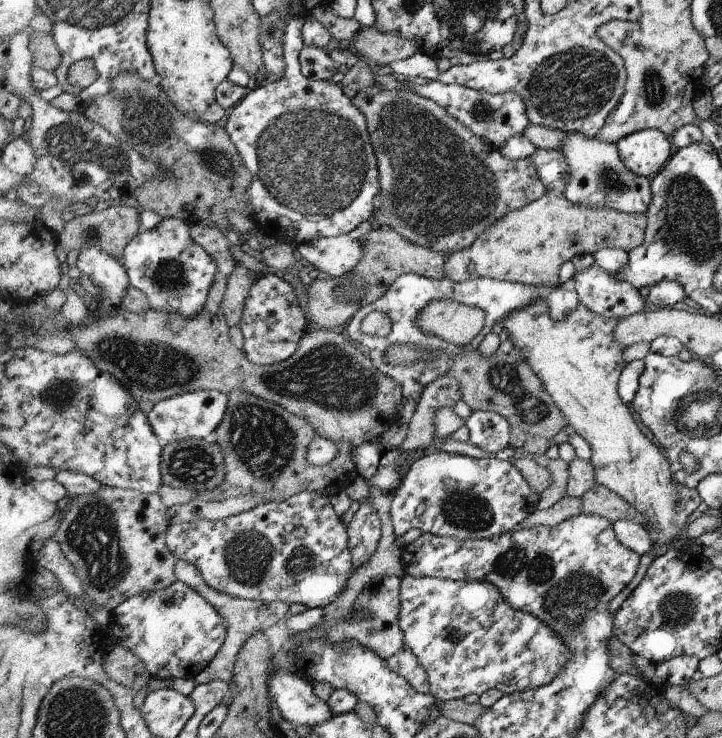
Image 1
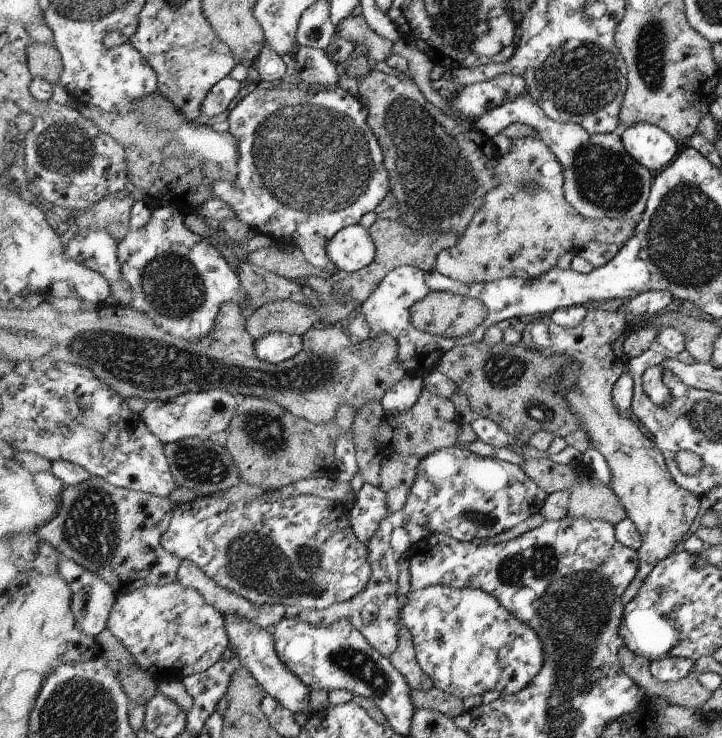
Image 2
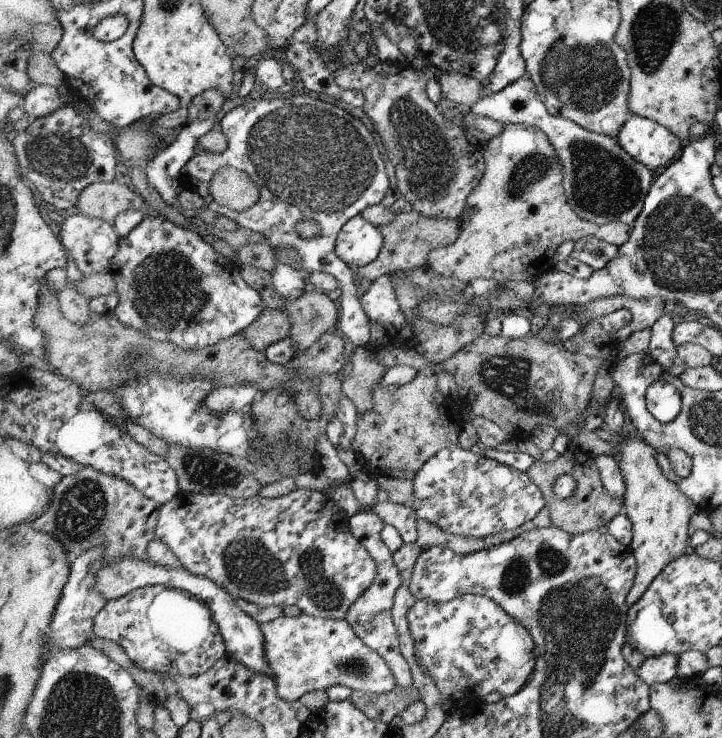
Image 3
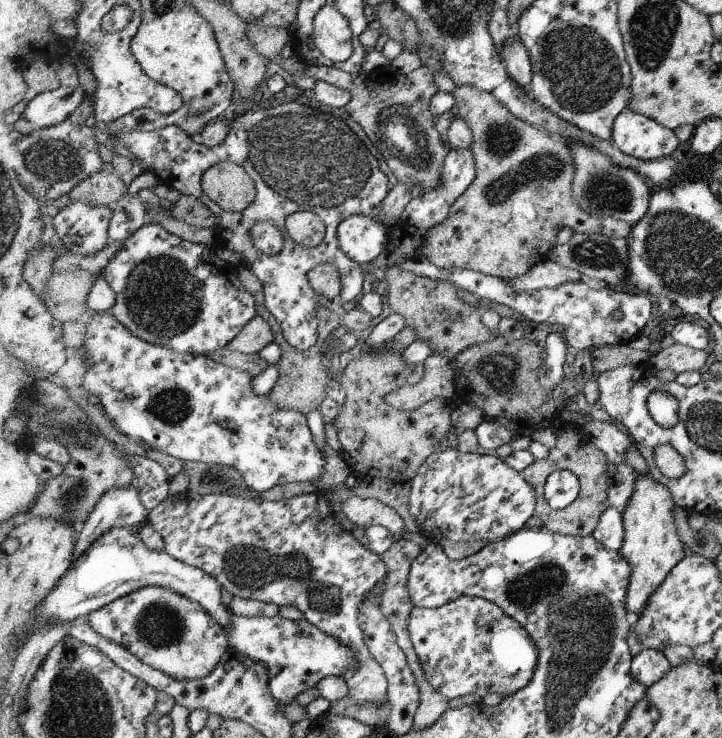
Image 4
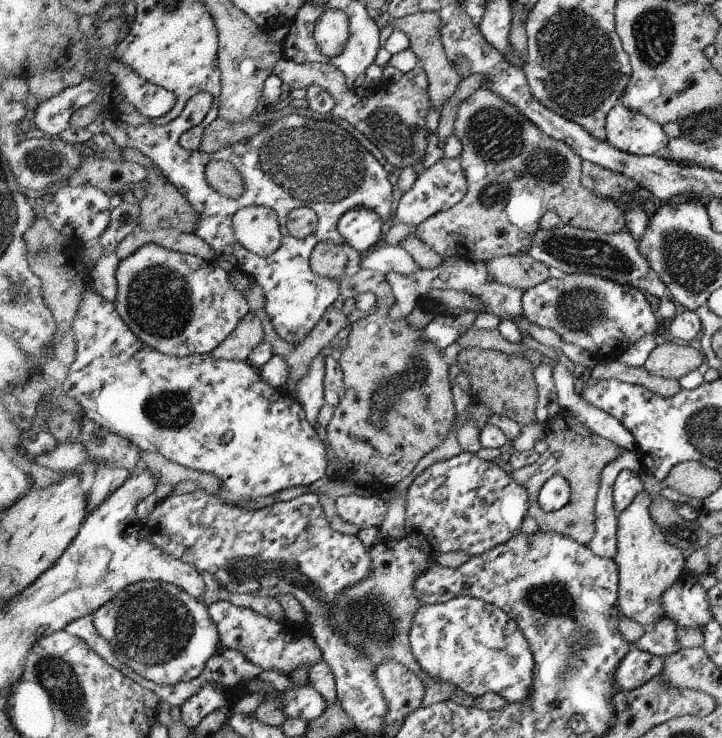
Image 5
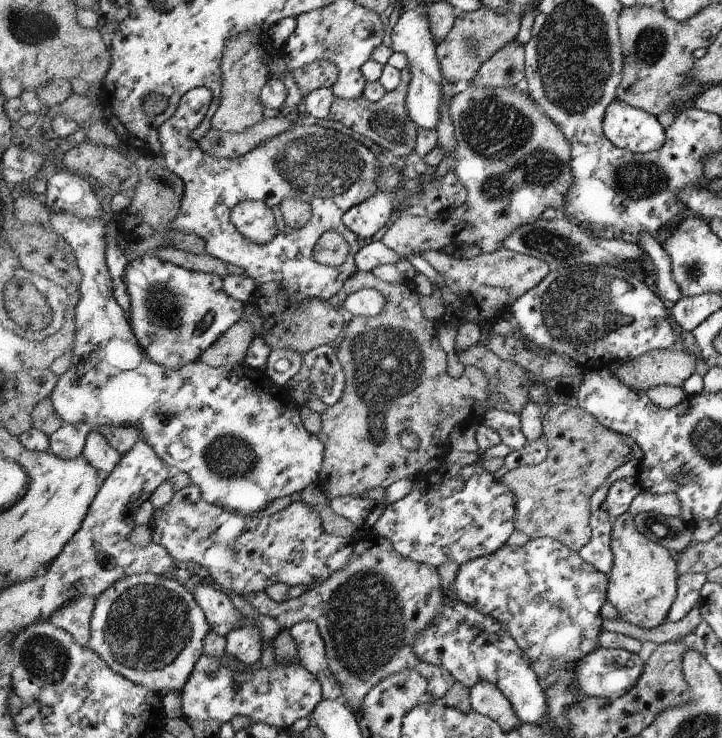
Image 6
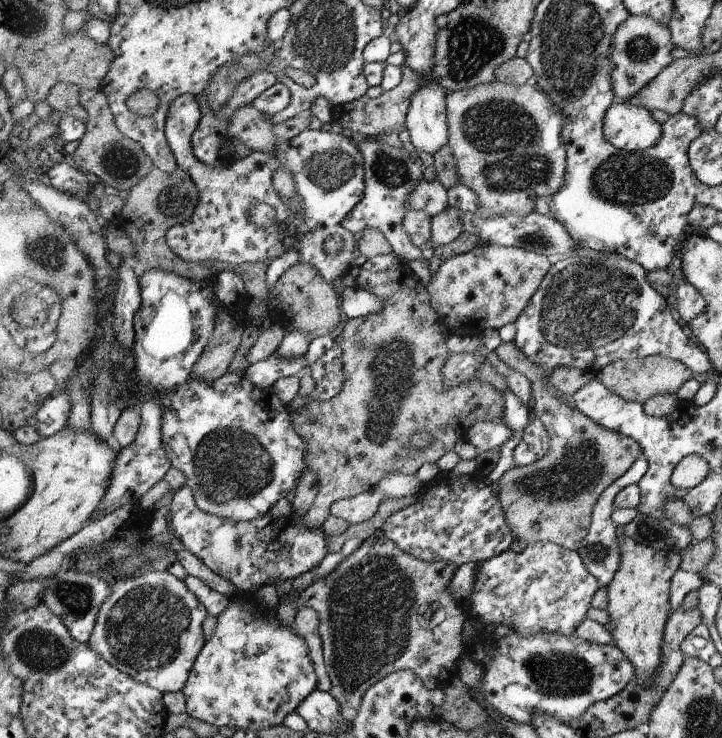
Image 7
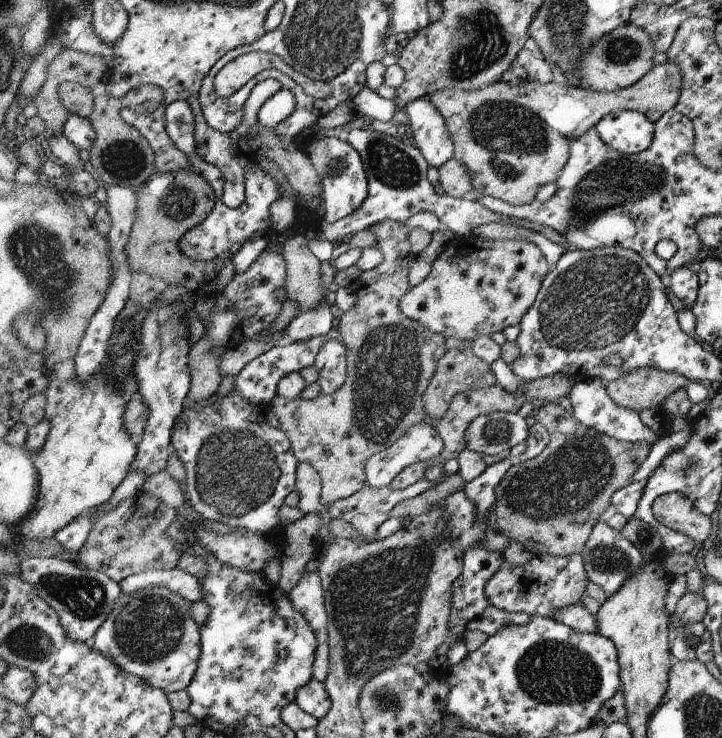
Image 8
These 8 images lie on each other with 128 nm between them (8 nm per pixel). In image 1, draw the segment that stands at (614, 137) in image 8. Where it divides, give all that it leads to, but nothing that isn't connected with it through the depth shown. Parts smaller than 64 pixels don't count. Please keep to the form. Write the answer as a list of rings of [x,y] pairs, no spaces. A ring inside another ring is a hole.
[[[644,129],[617,142],[624,166],[641,177],[656,176],[674,152],[670,136],[656,129]]]

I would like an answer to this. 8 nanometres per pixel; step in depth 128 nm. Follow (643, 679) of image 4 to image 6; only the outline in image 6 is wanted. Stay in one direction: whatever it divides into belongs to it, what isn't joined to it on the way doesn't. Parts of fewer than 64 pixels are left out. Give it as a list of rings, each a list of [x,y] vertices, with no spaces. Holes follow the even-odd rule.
[[[600,647],[594,653],[581,659],[575,667],[577,694],[584,697],[618,698],[626,694],[639,681],[645,666],[646,662],[638,653]]]

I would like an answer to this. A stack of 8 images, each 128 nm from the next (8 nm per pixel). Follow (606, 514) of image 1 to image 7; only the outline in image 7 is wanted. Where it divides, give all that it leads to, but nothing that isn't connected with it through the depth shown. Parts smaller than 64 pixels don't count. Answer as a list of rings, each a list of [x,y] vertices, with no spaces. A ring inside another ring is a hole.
[[[546,389],[540,390],[540,392],[536,392],[534,394],[534,398],[536,398],[536,402],[534,402],[534,409],[532,410],[536,416],[536,418],[541,420],[541,423],[546,427],[547,433],[549,434],[550,442],[549,442],[549,451],[547,452],[547,456],[541,458],[534,462],[534,464],[526,465],[523,467],[514,467],[509,471],[506,471],[502,477],[499,478],[498,484],[495,485],[495,488],[498,492],[498,496],[501,500],[501,505],[504,506],[505,510],[505,518],[509,526],[511,527],[512,533],[514,534],[515,539],[523,539],[529,544],[535,542],[553,542],[557,545],[563,546],[571,551],[578,551],[579,546],[585,540],[588,532],[590,532],[591,526],[591,514],[594,512],[595,502],[599,500],[600,496],[602,496],[604,490],[608,488],[618,477],[622,477],[624,473],[627,472],[628,469],[631,468],[632,464],[638,460],[642,454],[643,449],[633,439],[632,437],[627,437],[626,435],[620,435],[616,431],[608,430],[603,426],[600,426],[600,423],[594,422],[588,415],[585,415],[581,410],[578,410],[576,406],[573,406],[569,399],[564,399],[559,397],[557,394],[553,394],[552,396],[548,396],[546,394]]]

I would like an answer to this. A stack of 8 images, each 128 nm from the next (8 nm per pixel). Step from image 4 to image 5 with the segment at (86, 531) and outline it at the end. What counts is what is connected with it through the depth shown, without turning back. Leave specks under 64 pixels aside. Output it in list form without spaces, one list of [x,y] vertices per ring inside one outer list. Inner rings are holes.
[[[98,461],[95,474],[95,483],[89,490],[87,497],[89,500],[90,514],[94,510],[107,503],[116,491],[119,491],[133,477],[130,469],[125,469],[119,465]]]

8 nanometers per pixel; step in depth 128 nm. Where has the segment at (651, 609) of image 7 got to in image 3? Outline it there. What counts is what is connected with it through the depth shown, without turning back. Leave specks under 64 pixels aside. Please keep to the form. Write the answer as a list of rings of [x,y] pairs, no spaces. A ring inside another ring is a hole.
[[[630,436],[620,437],[615,441],[615,452],[612,457],[616,459],[618,468],[622,473],[625,482],[625,491],[622,496],[624,514],[632,523],[633,539],[629,544],[635,554],[636,562],[638,562],[638,574],[636,574],[634,588],[627,594],[627,604],[634,605],[644,593],[650,588],[650,584],[659,576],[663,568],[671,564],[675,558],[682,556],[684,553],[693,552],[690,542],[692,542],[692,518],[696,513],[700,512],[697,504],[685,495],[680,486],[668,476],[668,473],[663,472],[663,468],[657,461],[657,455],[660,450],[656,450],[650,443],[644,439],[630,438]]]

